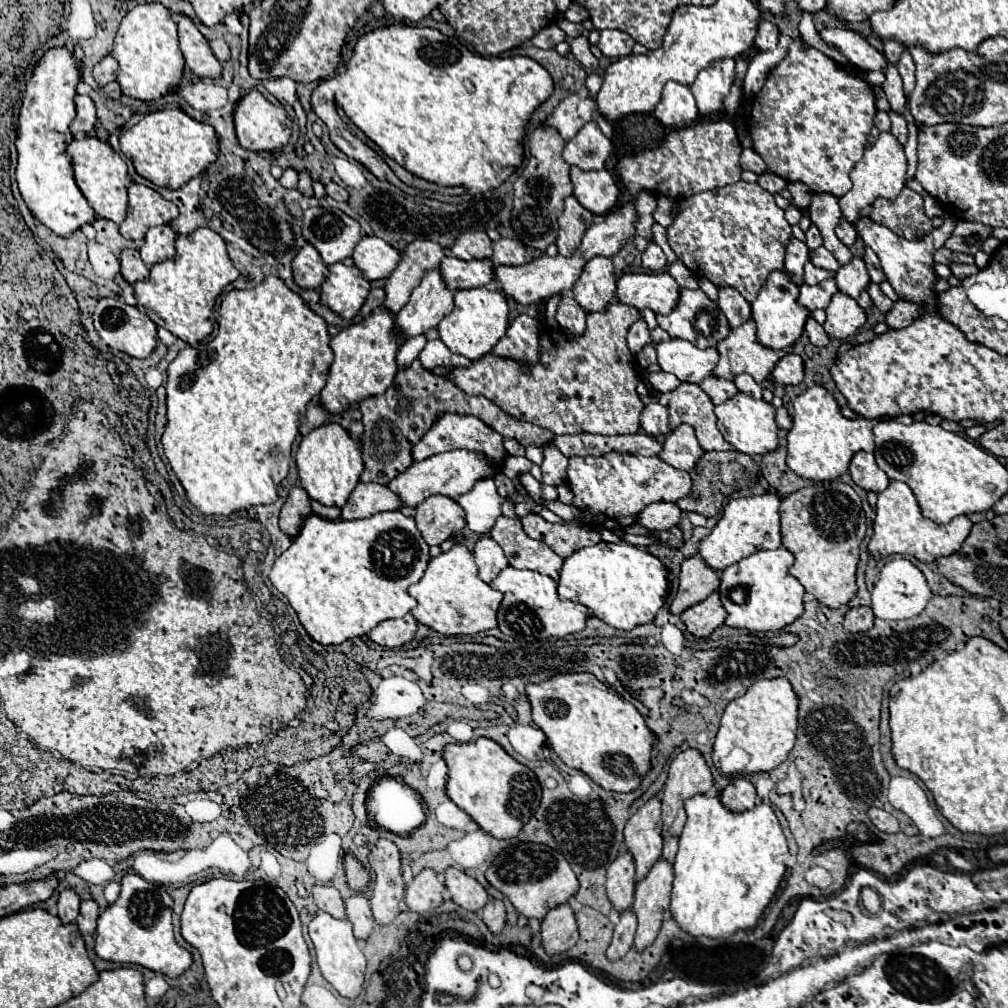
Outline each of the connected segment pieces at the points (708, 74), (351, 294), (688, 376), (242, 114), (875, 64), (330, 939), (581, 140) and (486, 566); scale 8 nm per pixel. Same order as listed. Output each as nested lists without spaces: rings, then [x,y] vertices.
[[[722,59],[698,73],[690,89],[694,93],[700,115],[724,111],[724,99],[734,81],[734,65],[734,59]]]
[[[334,263],[328,267],[328,277],[320,287],[320,303],[350,321],[360,311],[368,291],[370,283],[354,265],[348,267],[344,263]]]
[[[670,339],[656,345],[658,365],[662,371],[676,375],[686,383],[700,383],[716,367],[720,355],[714,347],[700,351],[696,345],[684,339]]]
[[[252,89],[246,97],[242,97],[236,103],[236,109],[234,109],[234,129],[236,129],[236,137],[238,137],[240,147],[254,151],[254,153],[282,149],[292,135],[292,129],[288,127],[286,117],[288,115],[282,107],[272,105],[260,91]]]
[[[824,27],[820,33],[822,41],[842,53],[852,65],[864,71],[884,71],[886,61],[878,49],[874,49],[864,37],[860,37],[856,31],[848,27]]]
[[[320,911],[308,925],[308,935],[314,945],[316,963],[320,967],[320,973],[324,979],[346,999],[354,999],[360,995],[364,985],[364,971],[366,971],[366,959],[358,945],[358,939],[352,935],[352,927],[348,921],[340,921],[330,917],[328,913]]]
[[[594,121],[586,123],[578,135],[566,143],[564,159],[568,165],[576,165],[582,171],[604,169],[608,155],[612,153],[612,141],[602,135]]]
[[[486,535],[476,543],[472,555],[478,565],[478,577],[486,583],[490,583],[500,571],[508,567],[508,559],[504,557],[502,547],[498,547],[498,543]]]

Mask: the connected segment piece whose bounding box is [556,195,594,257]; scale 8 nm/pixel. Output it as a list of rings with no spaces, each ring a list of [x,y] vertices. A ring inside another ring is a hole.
[[[570,195],[564,201],[564,213],[558,219],[560,235],[558,235],[558,241],[556,241],[560,255],[570,257],[576,251],[578,243],[582,241],[582,235],[592,225],[592,219],[594,219],[594,215],[588,209],[584,209],[576,201],[574,195]]]

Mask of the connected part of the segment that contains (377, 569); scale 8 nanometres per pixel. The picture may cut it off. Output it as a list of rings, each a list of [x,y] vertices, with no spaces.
[[[384,511],[360,521],[328,521],[318,515],[308,515],[292,545],[276,559],[270,581],[290,601],[302,627],[316,643],[340,645],[370,633],[380,621],[400,619],[416,607],[416,601],[406,591],[424,575],[430,561],[428,549],[416,529],[414,517],[406,517],[402,511]]]

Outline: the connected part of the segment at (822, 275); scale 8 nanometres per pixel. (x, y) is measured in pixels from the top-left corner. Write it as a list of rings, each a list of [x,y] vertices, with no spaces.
[[[806,263],[806,277],[804,277],[804,281],[808,285],[816,285],[816,283],[828,279],[828,277],[834,277],[834,273],[832,271],[826,271],[826,269],[818,269],[812,263]]]

